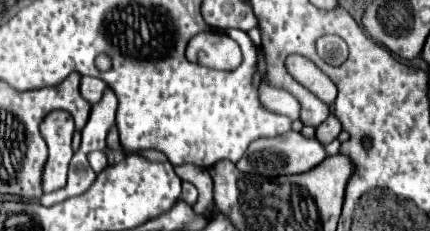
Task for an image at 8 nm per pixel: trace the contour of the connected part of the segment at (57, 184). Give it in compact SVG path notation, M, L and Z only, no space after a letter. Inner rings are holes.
M56 110L49 113L40 124L41 135L48 144L48 162L44 168L44 192L52 192L66 184L66 172L72 158L72 134L74 122L66 111Z

